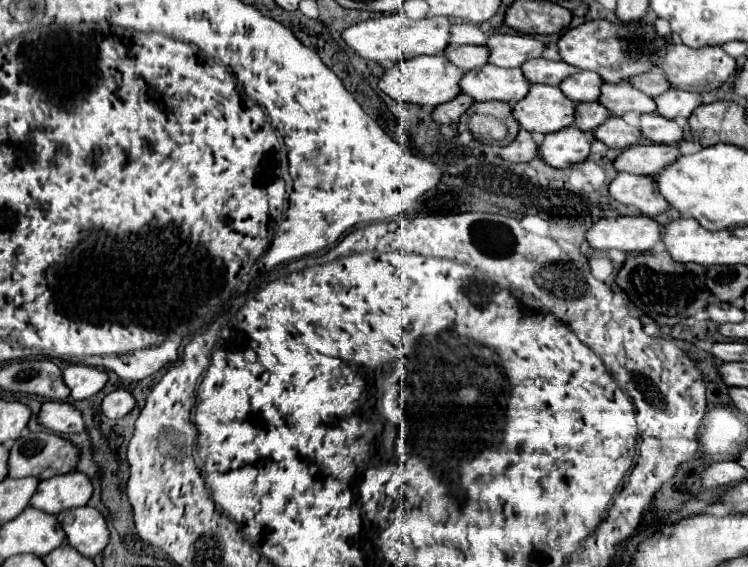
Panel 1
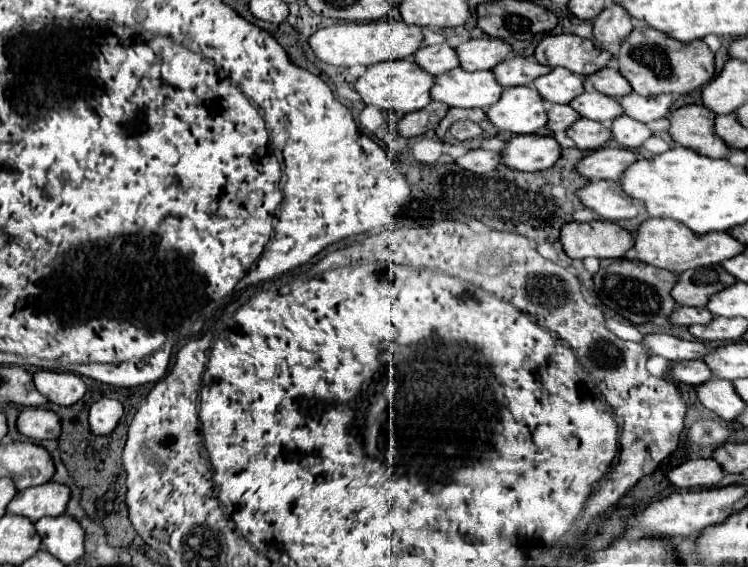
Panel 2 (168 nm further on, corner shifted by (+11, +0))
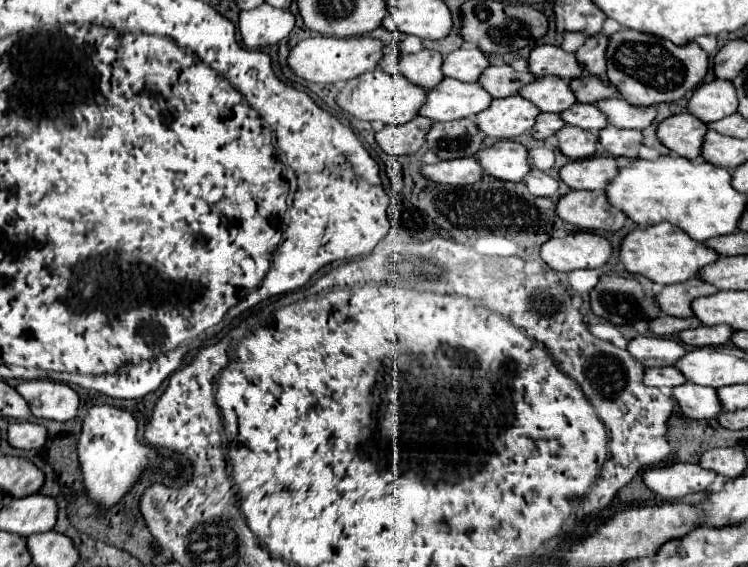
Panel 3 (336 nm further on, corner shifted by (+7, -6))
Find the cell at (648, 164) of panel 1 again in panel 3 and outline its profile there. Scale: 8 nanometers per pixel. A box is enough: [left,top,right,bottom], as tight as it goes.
[561,158,617,192]

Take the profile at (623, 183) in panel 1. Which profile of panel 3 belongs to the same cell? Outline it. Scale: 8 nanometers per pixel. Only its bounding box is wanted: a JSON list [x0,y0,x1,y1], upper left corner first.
[557,190,627,232]

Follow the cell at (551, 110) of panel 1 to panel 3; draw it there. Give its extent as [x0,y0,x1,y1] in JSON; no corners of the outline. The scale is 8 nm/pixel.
[477,94,541,140]

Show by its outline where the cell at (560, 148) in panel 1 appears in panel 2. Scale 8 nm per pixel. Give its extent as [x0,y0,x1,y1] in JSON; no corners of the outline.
[501,134,561,172]

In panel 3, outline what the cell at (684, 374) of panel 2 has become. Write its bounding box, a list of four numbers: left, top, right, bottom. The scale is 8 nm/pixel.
[643,366,685,388]

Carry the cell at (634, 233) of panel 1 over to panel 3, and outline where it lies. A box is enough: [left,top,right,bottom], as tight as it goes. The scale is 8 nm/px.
[541,230,613,272]

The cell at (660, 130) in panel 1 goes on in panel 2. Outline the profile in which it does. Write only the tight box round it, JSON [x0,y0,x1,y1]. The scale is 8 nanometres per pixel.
[611,116,651,150]

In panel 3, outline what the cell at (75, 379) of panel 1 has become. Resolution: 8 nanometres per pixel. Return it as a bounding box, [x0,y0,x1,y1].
[17,380,81,422]

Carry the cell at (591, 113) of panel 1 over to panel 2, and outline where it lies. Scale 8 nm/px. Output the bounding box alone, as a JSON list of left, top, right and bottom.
[547,104,579,132]

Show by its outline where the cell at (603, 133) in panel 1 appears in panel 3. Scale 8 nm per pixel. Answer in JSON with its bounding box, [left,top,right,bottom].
[557,126,597,160]

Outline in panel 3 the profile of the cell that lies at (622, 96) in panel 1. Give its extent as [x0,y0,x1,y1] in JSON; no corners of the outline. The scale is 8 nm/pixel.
[561,102,609,132]

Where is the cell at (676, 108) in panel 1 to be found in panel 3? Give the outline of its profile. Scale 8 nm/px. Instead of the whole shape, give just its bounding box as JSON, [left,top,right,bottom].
[597,98,657,130]

